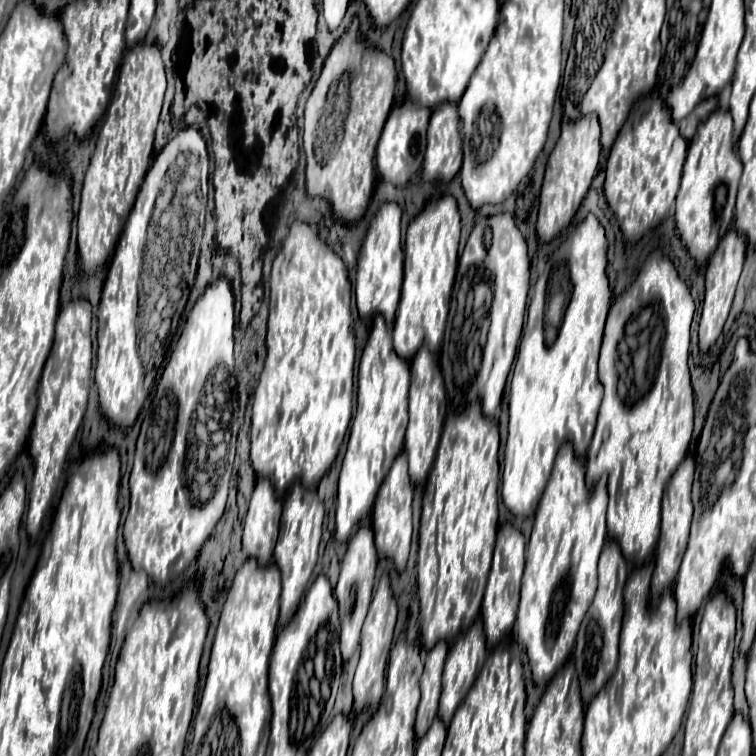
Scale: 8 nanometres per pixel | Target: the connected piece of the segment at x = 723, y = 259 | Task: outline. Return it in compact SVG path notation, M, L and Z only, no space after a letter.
M729 230L725 234L725 238L721 240L719 248L715 250L715 254L711 256L707 270L705 270L705 302L703 302L703 314L699 320L699 350L701 354L705 354L719 338L719 334L723 332L725 320L729 316L731 310L731 302L733 302L733 294L735 294L735 286L743 268L743 260L745 260L745 238L741 234L737 234L735 230Z

